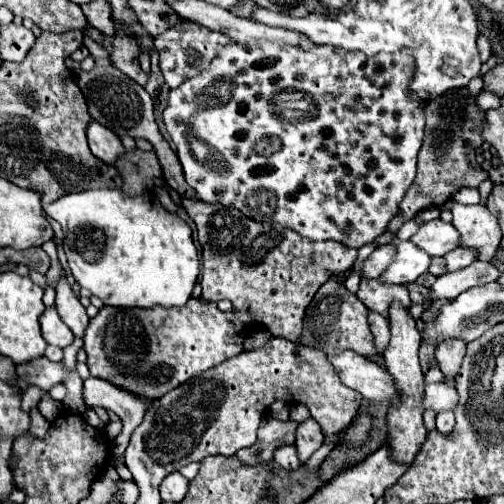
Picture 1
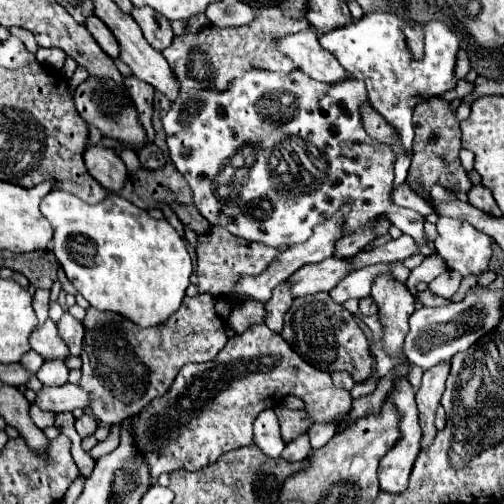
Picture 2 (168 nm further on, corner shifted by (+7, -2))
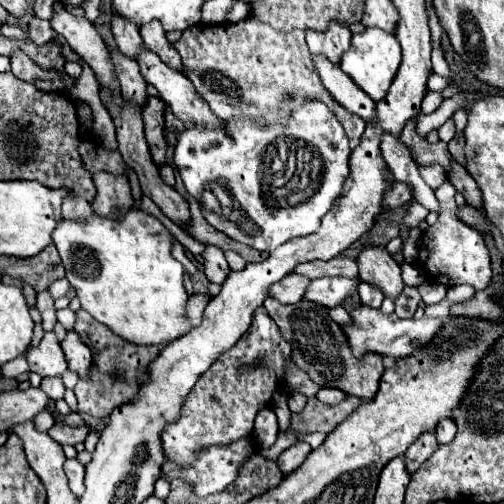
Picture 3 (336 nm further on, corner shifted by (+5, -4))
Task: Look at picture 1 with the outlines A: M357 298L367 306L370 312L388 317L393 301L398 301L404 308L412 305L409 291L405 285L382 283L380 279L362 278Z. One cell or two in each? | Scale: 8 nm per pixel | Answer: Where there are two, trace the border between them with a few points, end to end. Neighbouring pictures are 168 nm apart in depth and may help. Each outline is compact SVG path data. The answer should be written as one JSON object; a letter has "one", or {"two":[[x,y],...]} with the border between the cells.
{"A":"one"}

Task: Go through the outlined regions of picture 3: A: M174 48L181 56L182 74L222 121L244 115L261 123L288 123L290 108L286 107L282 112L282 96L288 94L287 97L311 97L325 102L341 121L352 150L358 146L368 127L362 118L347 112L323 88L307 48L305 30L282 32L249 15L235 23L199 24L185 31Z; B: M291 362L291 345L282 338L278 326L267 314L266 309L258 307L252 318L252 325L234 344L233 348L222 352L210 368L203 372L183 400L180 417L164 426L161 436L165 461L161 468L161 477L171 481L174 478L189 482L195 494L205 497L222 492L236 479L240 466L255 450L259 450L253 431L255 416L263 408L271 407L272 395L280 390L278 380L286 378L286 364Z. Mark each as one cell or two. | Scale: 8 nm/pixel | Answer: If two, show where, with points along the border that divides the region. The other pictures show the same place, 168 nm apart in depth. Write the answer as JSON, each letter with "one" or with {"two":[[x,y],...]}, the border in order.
{"A":"one","B":{"two":[[251,436],[226,445],[207,447],[189,467],[181,467],[176,463],[165,461]]}}

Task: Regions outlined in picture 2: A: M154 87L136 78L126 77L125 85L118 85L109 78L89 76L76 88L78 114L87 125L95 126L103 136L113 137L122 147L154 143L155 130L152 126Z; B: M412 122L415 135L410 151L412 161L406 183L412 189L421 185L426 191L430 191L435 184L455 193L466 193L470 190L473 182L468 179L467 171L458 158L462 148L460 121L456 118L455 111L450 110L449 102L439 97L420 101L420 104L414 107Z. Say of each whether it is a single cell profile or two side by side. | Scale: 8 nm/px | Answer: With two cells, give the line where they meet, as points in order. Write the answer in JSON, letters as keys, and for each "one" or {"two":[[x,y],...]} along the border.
{"A":{"two":[[124,86],[135,107],[147,142]]},"B":"one"}

